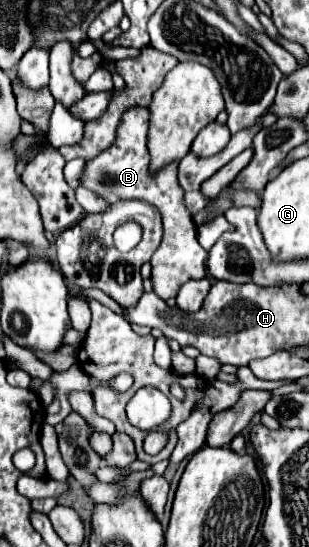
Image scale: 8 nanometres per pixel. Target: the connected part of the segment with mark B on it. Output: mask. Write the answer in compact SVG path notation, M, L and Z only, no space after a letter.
M133 106L123 112L121 122L117 126L115 142L85 162L83 174L79 178L79 186L107 198L107 202L115 204L119 200L143 200L153 204L163 218L163 240L157 252L151 258L151 282L153 292L163 298L175 298L179 286L191 278L203 278L207 252L197 242L197 226L193 222L191 212L183 202L183 188L177 182L177 164L171 162L161 170L149 168L149 150L147 150L147 130L149 130L149 110Z

